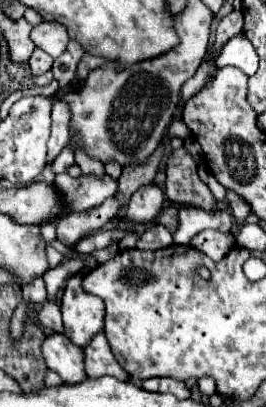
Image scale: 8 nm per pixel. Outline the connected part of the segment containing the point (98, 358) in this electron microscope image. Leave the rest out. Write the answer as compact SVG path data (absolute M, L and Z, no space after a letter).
M103 333L95 335L93 341L85 347L85 371L87 371L87 377L91 377L91 379L111 375L119 381L127 381L127 377L129 377L127 371L123 371L121 365L115 361Z

